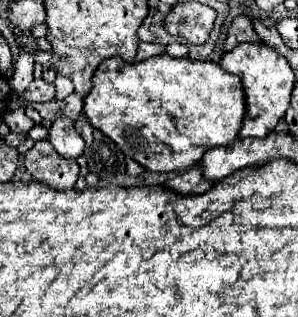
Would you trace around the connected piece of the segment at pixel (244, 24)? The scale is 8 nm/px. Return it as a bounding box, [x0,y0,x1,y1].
[224,16,260,52]

